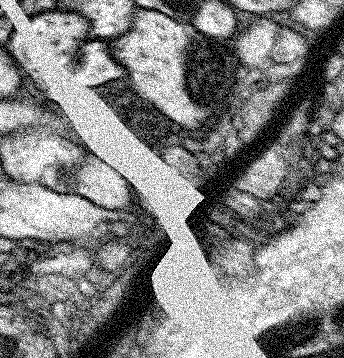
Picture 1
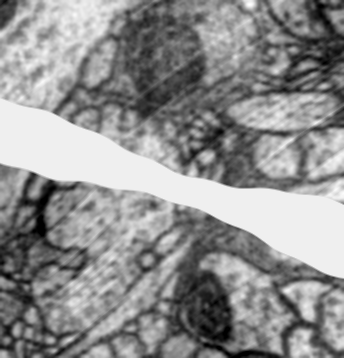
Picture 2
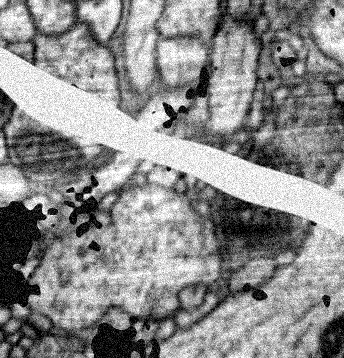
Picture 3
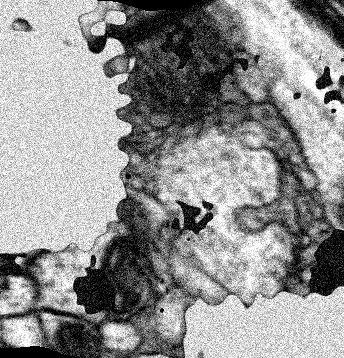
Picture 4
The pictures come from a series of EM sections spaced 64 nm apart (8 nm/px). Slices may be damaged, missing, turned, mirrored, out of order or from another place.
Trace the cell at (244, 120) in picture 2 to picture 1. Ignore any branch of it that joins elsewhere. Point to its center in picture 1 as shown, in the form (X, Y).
(18, 211)

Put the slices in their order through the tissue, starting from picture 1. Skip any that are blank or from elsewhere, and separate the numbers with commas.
1, 4, 2, 3

